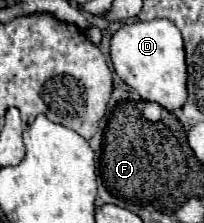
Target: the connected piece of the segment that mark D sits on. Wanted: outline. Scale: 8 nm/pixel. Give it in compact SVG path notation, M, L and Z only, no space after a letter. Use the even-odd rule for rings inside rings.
M169 20L127 22L111 38L111 60L117 76L141 94L147 102L157 102L169 112L181 110L187 98L187 66L179 28Z

